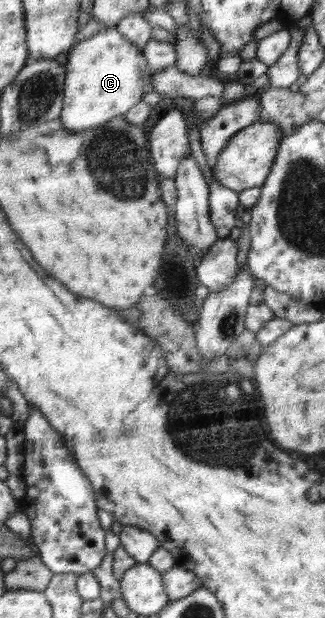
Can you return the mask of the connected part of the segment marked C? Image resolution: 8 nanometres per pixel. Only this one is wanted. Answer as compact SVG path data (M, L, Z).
M115 26L83 38L68 51L64 99L59 120L66 131L80 132L126 115L143 99L147 83L147 61L143 51Z

